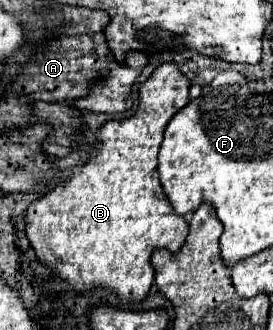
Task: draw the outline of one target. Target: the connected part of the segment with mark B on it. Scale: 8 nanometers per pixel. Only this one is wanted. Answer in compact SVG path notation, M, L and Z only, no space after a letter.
M166 62L156 68L152 76L140 86L140 102L136 114L124 122L104 122L96 138L98 146L90 152L88 160L82 160L80 166L72 170L72 176L68 176L68 180L58 182L56 188L26 208L26 232L36 256L40 262L52 266L62 280L74 286L74 290L86 292L94 286L108 286L120 294L120 298L142 300L154 282L154 268L150 264L152 252L156 248L178 252L186 242L188 220L176 216L170 200L162 190L158 178L158 150L166 124L190 100L188 88L190 82L178 66Z

